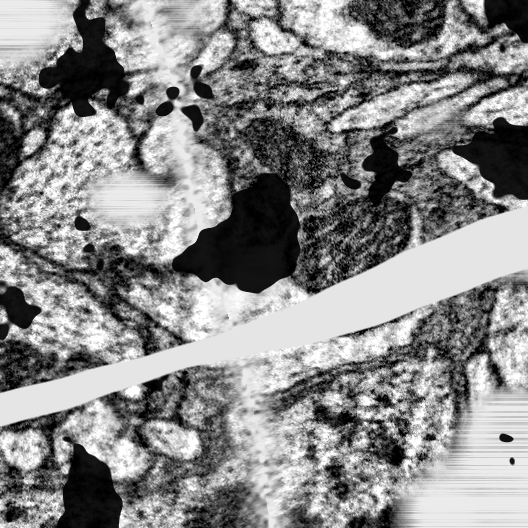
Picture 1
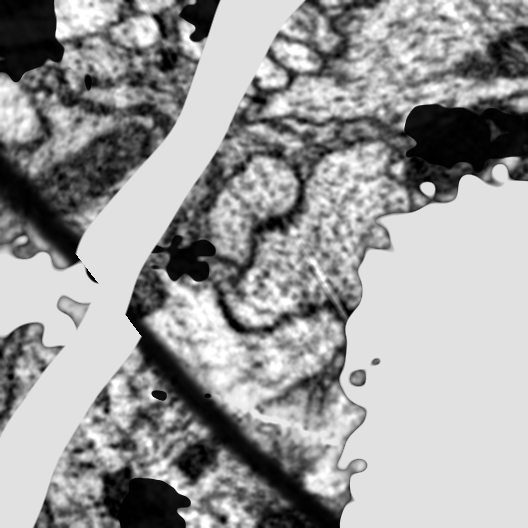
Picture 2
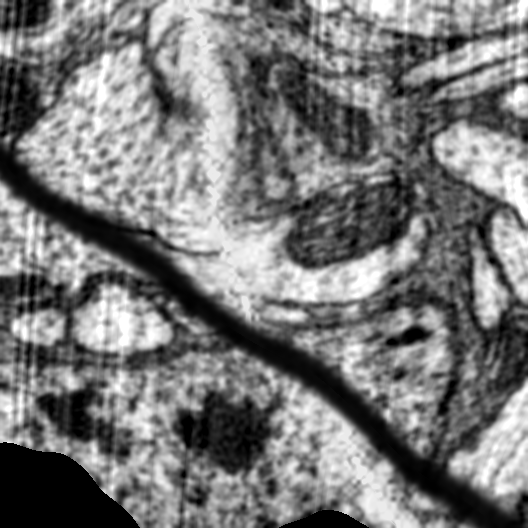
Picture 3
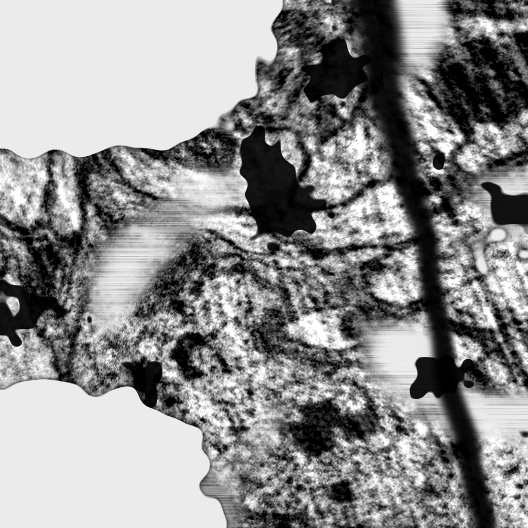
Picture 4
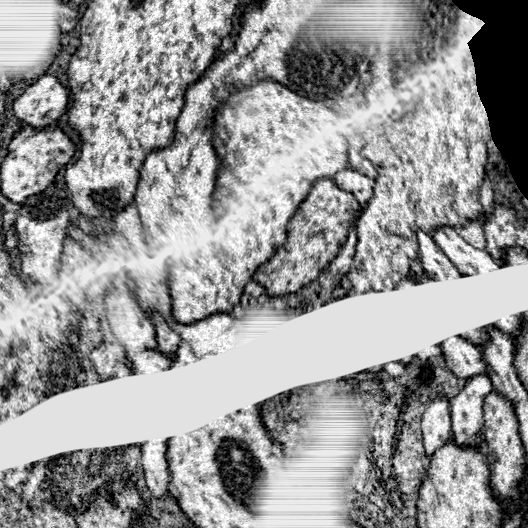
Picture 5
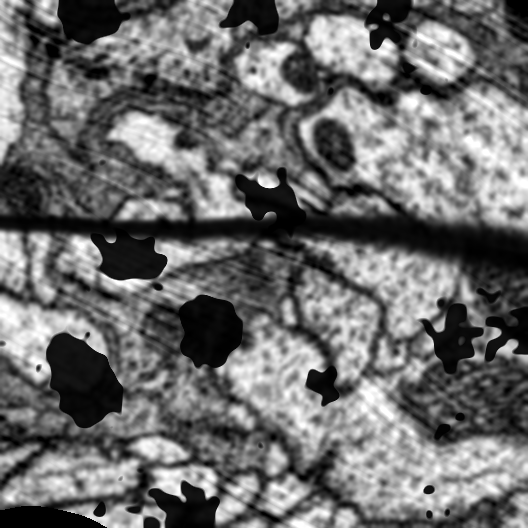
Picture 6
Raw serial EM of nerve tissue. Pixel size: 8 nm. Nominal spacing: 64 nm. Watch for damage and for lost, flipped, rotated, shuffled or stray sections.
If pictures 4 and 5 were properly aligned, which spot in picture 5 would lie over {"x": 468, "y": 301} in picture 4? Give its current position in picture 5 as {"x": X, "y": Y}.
{"x": 94, "y": 78}

